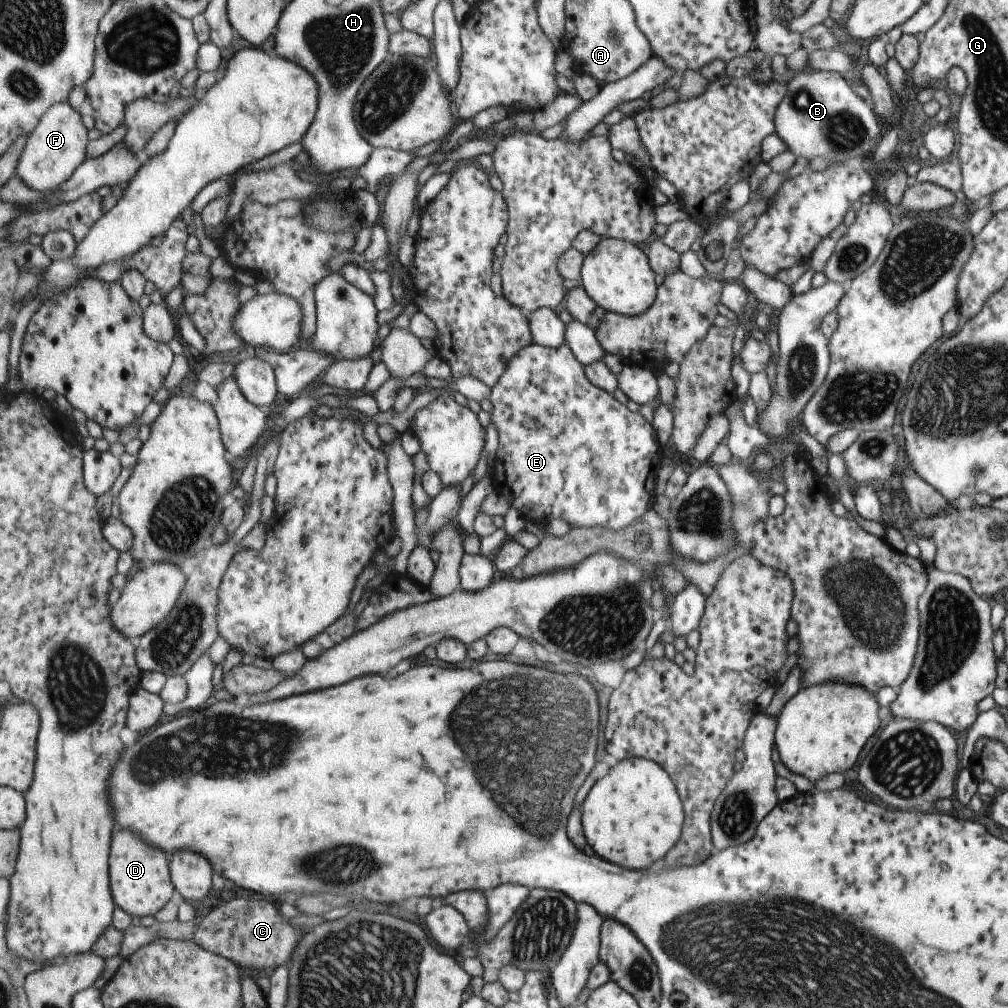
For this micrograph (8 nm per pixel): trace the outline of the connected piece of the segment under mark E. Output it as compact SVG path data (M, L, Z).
M531 343L530 346L519 351L517 358L511 359L510 366L506 368L506 371L503 371L497 386L492 388L491 403L493 406L492 422L499 434L497 453L490 465L494 491L508 497L511 506L521 513L524 520L539 523L542 519L549 522L552 518L563 518L563 520L567 520L570 528L605 527L617 531L623 530L631 521L638 519L650 508L654 494L651 491L653 480L649 464L651 464L651 458L655 458L658 464L661 458L651 425L639 413L630 411L624 404L619 403L611 393L591 384L585 376L582 365L579 364L578 359L565 343L560 344L557 348L545 348L543 345Z

